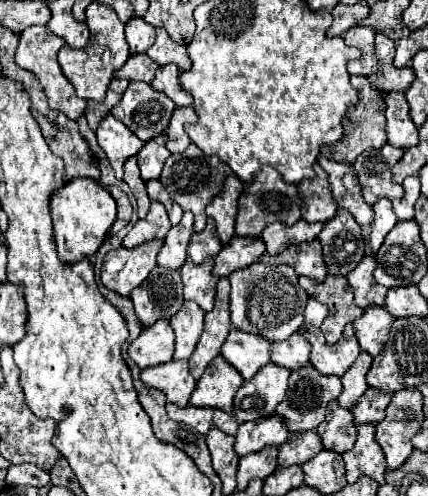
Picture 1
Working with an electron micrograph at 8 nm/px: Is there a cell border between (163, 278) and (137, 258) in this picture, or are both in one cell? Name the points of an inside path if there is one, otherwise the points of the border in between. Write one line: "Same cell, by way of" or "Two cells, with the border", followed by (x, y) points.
Two cells, with the border (129, 297), (130, 293), (144, 282), (144, 279), (148, 277), (150, 271), (157, 264)

